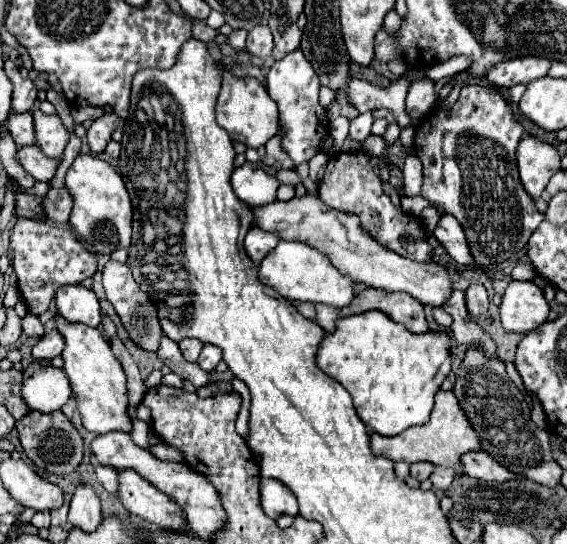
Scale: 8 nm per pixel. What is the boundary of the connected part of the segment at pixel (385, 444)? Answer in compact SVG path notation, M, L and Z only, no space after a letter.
M438 391L436 393L436 405L432 409L430 421L424 425L418 425L414 429L406 429L406 433L384 437L380 433L370 433L370 449L374 455L382 455L390 459L392 463L408 463L414 465L418 461L428 461L438 467L450 467L456 473L462 473L460 467L460 455L466 451L478 451L478 437L474 437L474 429L470 429L470 423L466 421L466 415L462 415L462 409L454 397L452 391Z

